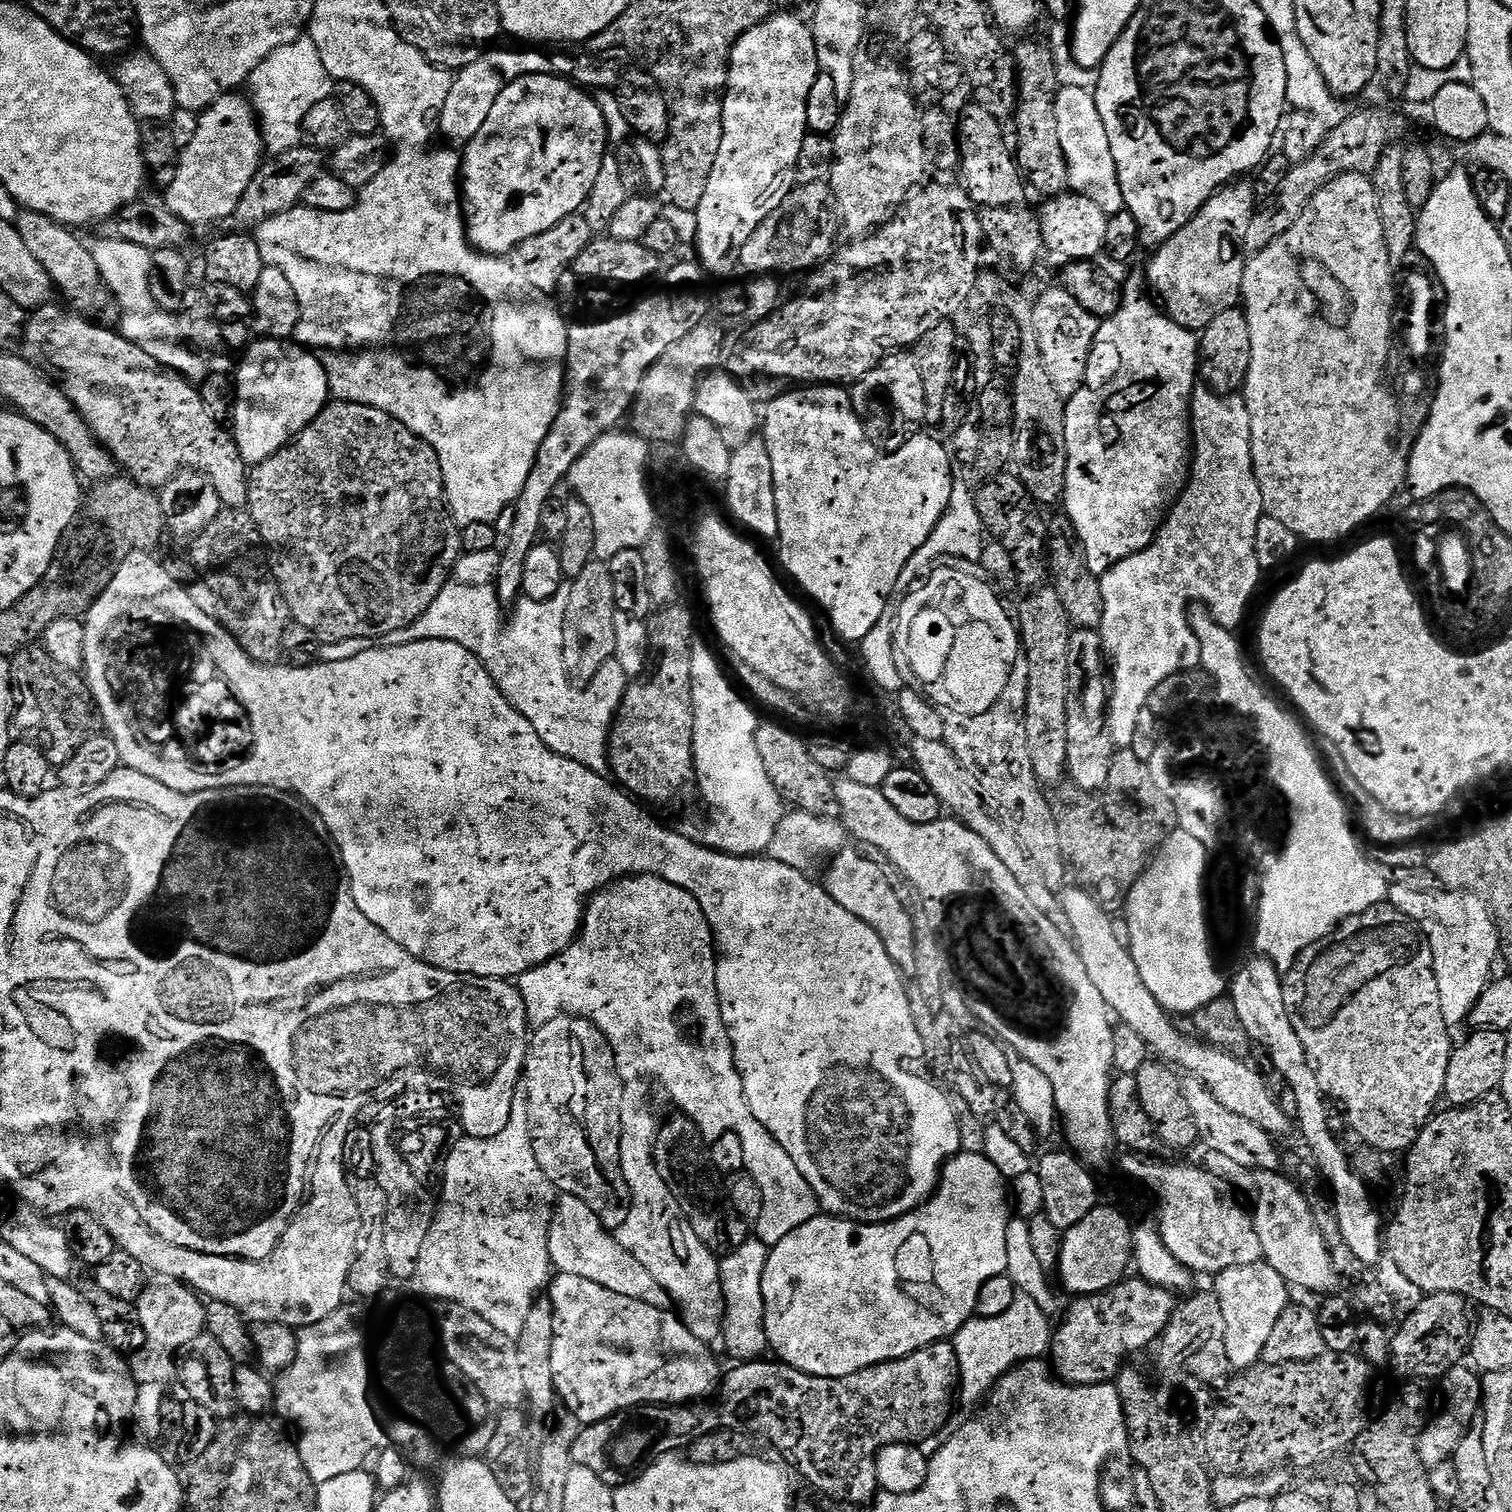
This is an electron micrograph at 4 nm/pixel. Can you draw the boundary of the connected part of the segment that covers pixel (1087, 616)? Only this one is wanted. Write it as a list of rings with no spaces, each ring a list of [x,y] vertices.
[[[1057,514],[1053,520],[1049,519],[1047,526],[1050,580],[1056,589],[1058,598],[1062,598],[1062,606],[1066,606],[1068,623],[1072,625],[1073,629],[1099,629],[1104,613],[1100,577],[1095,576],[1090,570],[1075,526],[1070,522],[1070,518],[1063,514]]]

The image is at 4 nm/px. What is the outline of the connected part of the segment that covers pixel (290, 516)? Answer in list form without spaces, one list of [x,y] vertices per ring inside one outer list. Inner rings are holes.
[[[333,399],[325,404],[318,418],[310,422],[310,426],[302,429],[282,450],[251,469],[247,511],[250,513],[251,523],[256,523],[256,528],[260,531],[259,539],[272,551],[272,576],[280,585],[280,593],[286,598],[291,619],[306,626],[306,630],[310,630],[321,645],[341,644],[350,638],[366,638],[370,642],[376,642],[394,634],[394,630],[409,628],[418,617],[426,614],[426,610],[430,610],[430,602],[434,602],[445,584],[449,583],[452,568],[462,554],[460,528],[453,520],[446,503],[444,475],[436,451],[422,437],[414,435],[407,426],[398,422],[398,418],[374,406],[349,400]]]

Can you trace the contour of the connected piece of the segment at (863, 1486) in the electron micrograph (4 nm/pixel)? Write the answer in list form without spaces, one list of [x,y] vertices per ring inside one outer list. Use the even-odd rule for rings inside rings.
[[[948,1342],[938,1344],[927,1344],[925,1348],[919,1348],[916,1352],[911,1352],[908,1356],[903,1356],[897,1360],[887,1360],[884,1364],[875,1364],[861,1372],[854,1374],[846,1374],[842,1378],[822,1378],[821,1376],[811,1376],[802,1370],[792,1368],[783,1362],[775,1362],[771,1364],[767,1358],[759,1358],[747,1362],[740,1362],[735,1365],[736,1369],[732,1373],[723,1377],[722,1383],[718,1389],[718,1397],[720,1401],[717,1404],[708,1404],[712,1402],[693,1402],[691,1404],[673,1404],[671,1406],[661,1406],[658,1404],[649,1404],[643,1408],[633,1408],[626,1412],[617,1412],[616,1415],[606,1418],[597,1424],[589,1424],[581,1427],[576,1433],[574,1442],[572,1443],[572,1463],[575,1466],[586,1466],[586,1470],[594,1470],[594,1474],[598,1474],[598,1478],[602,1478],[602,1482],[619,1486],[632,1481],[639,1477],[640,1473],[653,1467],[652,1460],[656,1460],[659,1456],[664,1456],[667,1452],[676,1452],[687,1449],[693,1440],[697,1440],[702,1436],[710,1435],[712,1432],[728,1429],[730,1431],[757,1432],[764,1434],[772,1443],[773,1449],[778,1453],[781,1461],[789,1460],[818,1491],[824,1496],[829,1496],[832,1500],[837,1500],[840,1504],[861,1504],[867,1506],[876,1499],[878,1495],[878,1485],[876,1483],[876,1456],[886,1446],[894,1446],[895,1444],[911,1444],[917,1446],[924,1439],[930,1438],[936,1432],[945,1431],[948,1419],[952,1416],[952,1400],[957,1399],[958,1389],[960,1387],[960,1370],[958,1362],[958,1354],[955,1353],[953,1345]]]

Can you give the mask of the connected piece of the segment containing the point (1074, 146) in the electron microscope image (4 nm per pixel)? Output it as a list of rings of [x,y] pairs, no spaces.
[[[1076,84],[1069,88],[1068,85],[1061,87],[1056,95],[1054,114],[1058,118],[1062,154],[1066,154],[1069,189],[1077,196],[1085,196],[1090,198],[1090,202],[1102,206],[1108,217],[1125,211],[1118,166],[1114,166],[1114,154],[1110,154],[1110,138],[1106,138],[1106,126],[1102,126],[1102,114],[1098,114],[1095,95]]]

